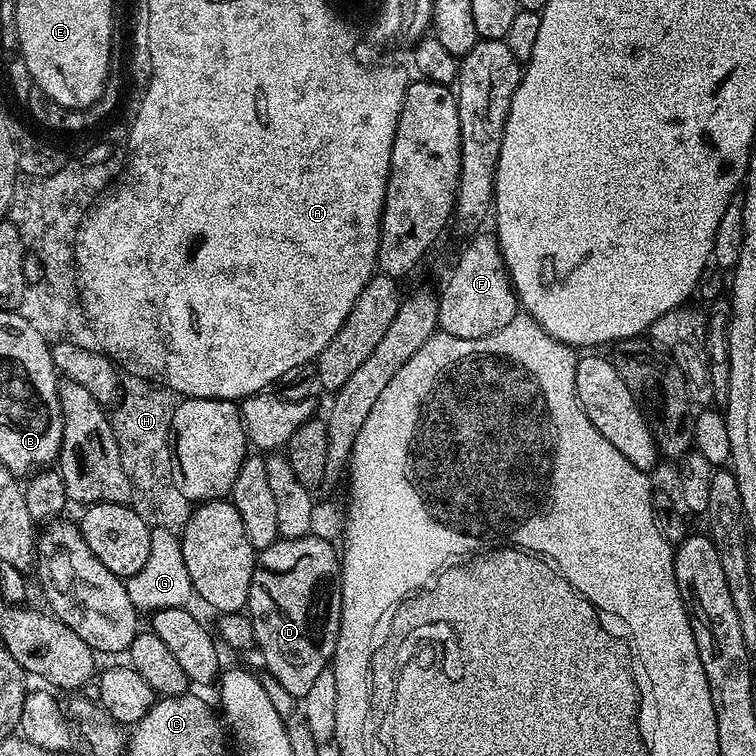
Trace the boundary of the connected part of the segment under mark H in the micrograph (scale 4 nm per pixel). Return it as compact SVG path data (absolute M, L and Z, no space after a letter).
M138 376L134 380L134 396L119 400L110 419L116 440L123 446L124 468L132 479L132 487L148 499L151 523L180 534L190 522L194 504L178 490L172 477L172 419L177 403L178 397L171 389Z

